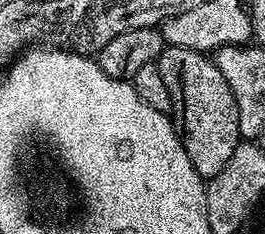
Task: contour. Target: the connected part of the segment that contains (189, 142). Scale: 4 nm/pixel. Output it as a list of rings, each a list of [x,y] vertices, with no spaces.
[[[167,46],[160,52],[158,64],[162,71],[162,80],[170,91],[172,100],[170,116],[177,133],[180,134],[180,142],[186,155],[190,155],[190,163],[194,163],[194,171],[198,171],[198,175],[205,179],[218,175],[226,167],[230,155],[234,154],[234,149],[242,142],[238,127],[238,103],[234,99],[234,91],[230,91],[230,83],[222,79],[222,71],[218,71],[215,60],[209,54],[186,47]]]

